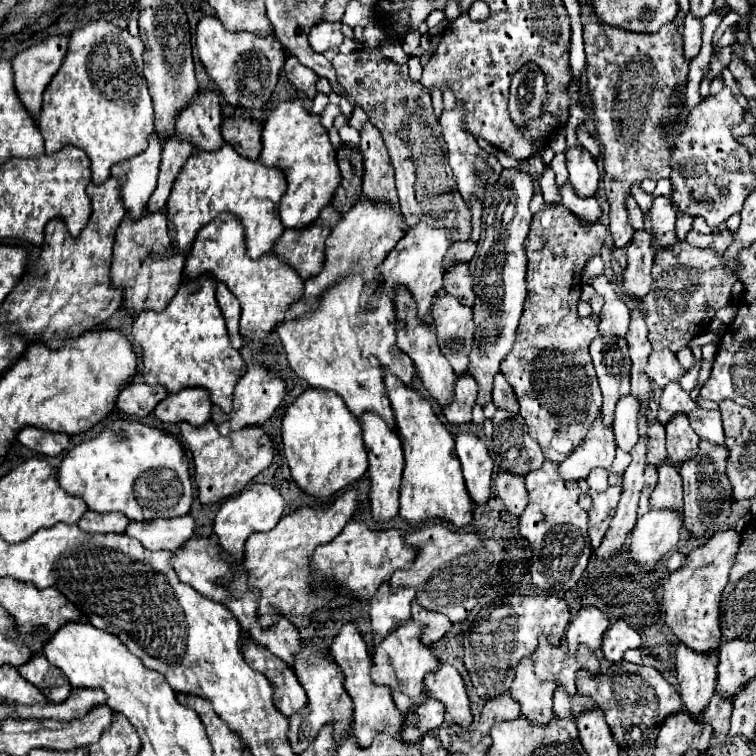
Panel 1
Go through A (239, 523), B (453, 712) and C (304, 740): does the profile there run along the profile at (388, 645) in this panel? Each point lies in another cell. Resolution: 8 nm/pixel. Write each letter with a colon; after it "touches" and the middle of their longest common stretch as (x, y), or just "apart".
A: apart
B: touches (426, 675)
C: apart

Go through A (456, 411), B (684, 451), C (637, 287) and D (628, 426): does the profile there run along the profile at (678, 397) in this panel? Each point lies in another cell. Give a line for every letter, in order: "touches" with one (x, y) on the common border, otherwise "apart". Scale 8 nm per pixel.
A: apart
B: touches (674, 415)
C: apart
D: apart

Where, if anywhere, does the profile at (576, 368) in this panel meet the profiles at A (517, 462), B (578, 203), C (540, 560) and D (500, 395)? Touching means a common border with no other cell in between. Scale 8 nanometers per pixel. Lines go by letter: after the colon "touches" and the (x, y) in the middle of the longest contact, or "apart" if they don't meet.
A: touches (531, 436)
B: touches (576, 215)
C: touches (552, 460)
D: touches (512, 388)

